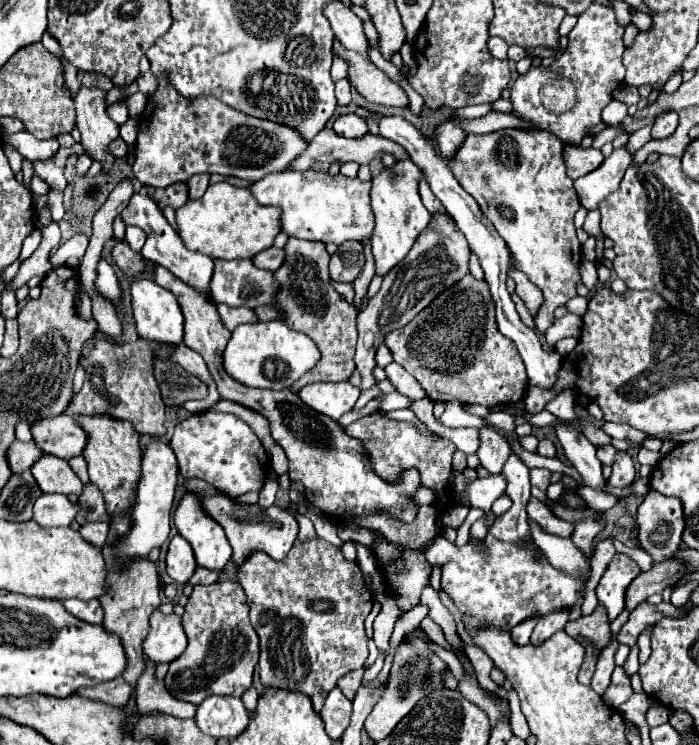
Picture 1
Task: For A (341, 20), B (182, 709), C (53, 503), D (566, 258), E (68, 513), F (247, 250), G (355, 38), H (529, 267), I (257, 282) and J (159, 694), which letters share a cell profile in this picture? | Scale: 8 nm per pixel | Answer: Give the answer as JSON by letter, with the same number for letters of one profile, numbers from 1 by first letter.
{"A":1,"B":2,"C":3,"D":4,"E":3,"F":5,"G":1,"H":4,"I":6,"J":2}

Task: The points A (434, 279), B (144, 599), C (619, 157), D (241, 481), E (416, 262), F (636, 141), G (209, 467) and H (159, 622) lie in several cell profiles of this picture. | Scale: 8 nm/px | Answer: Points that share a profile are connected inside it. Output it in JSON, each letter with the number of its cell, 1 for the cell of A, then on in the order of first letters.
{"A":1,"B":2,"C":3,"D":4,"E":1,"F":5,"G":4,"H":6}

